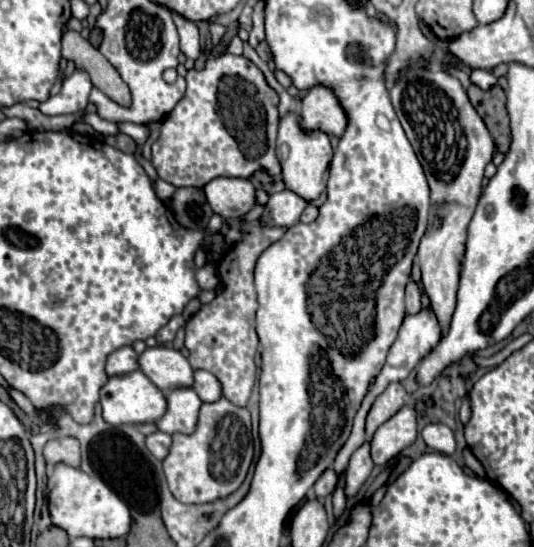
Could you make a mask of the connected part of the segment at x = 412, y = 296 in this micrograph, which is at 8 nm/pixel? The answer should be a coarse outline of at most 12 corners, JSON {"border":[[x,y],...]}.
{"border":[[409,282],[405,294],[405,312],[421,310],[421,292],[415,282]]}

